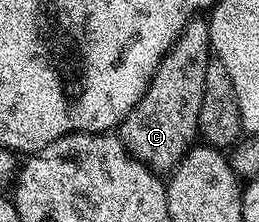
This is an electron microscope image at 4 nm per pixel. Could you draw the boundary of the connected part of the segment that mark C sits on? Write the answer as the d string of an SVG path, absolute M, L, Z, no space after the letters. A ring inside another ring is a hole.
M205 19L191 20L163 55L139 103L121 120L119 136L123 147L127 147L130 155L139 159L139 163L146 165L152 173L172 173L198 140L199 107L203 107L203 87L207 83L209 60L209 22Z

